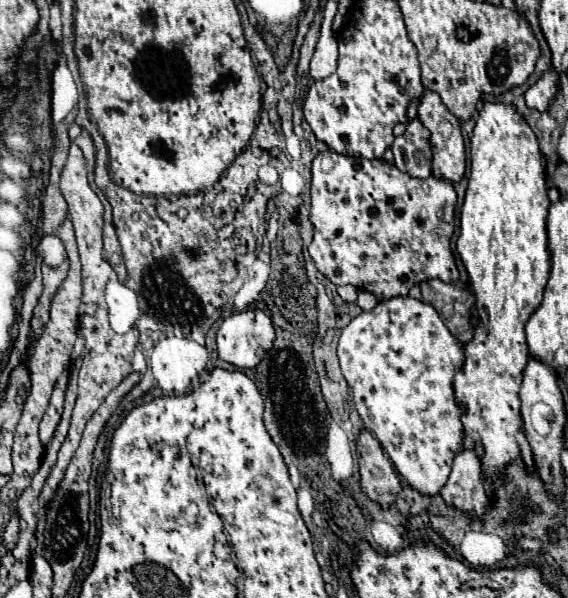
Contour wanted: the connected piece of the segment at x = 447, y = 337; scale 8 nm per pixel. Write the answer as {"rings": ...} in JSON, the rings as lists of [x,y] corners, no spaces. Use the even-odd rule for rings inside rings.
{"rings":[[[404,296],[380,302],[374,310],[352,318],[340,336],[338,358],[342,374],[352,386],[354,406],[364,426],[376,434],[382,448],[392,458],[398,474],[422,496],[440,494],[464,438],[464,428],[460,422],[460,414],[464,410],[454,402],[452,388],[452,378],[464,360],[462,344],[450,334],[430,304]]]}

